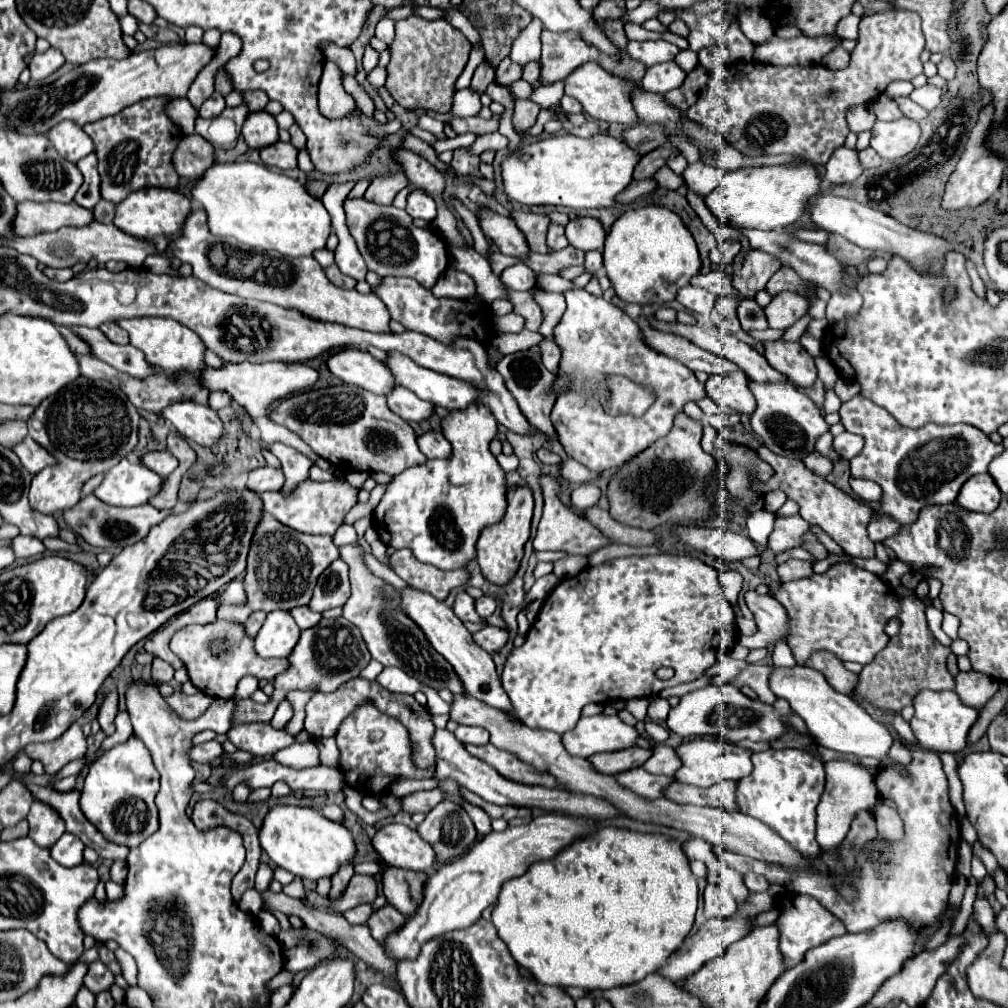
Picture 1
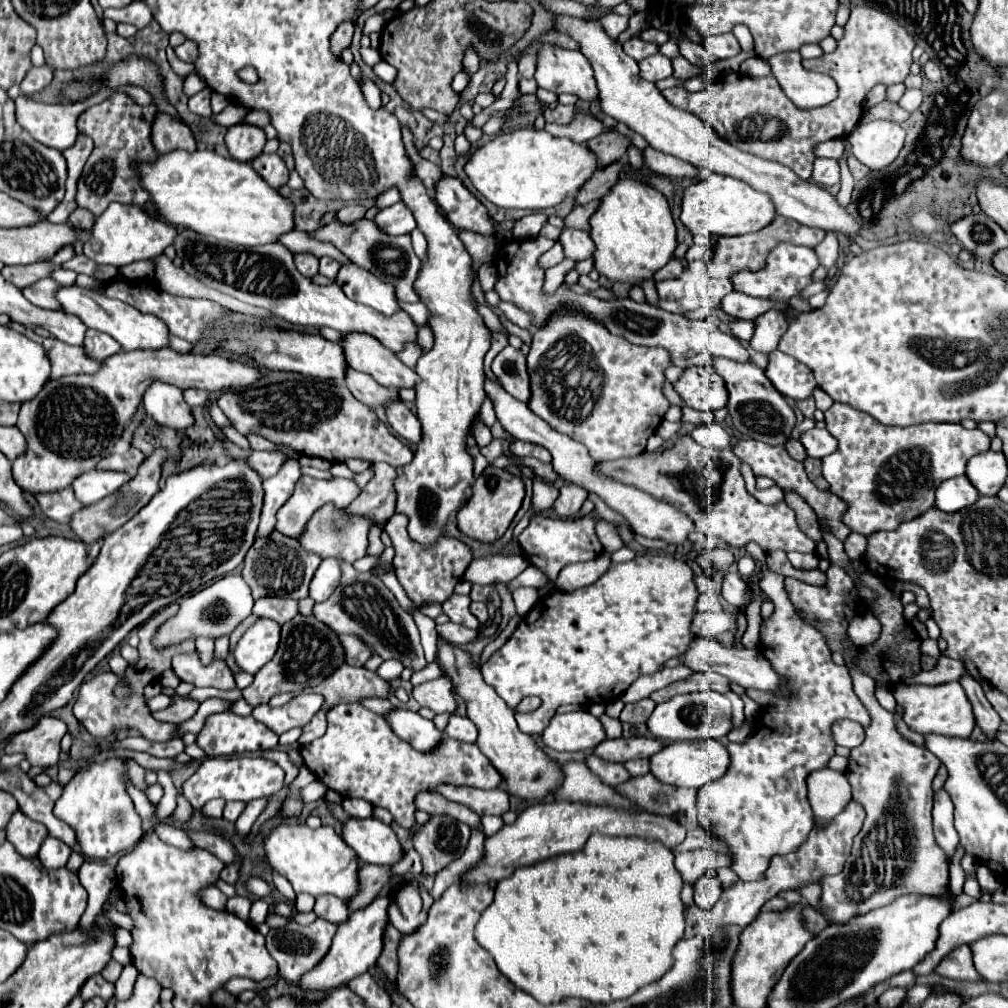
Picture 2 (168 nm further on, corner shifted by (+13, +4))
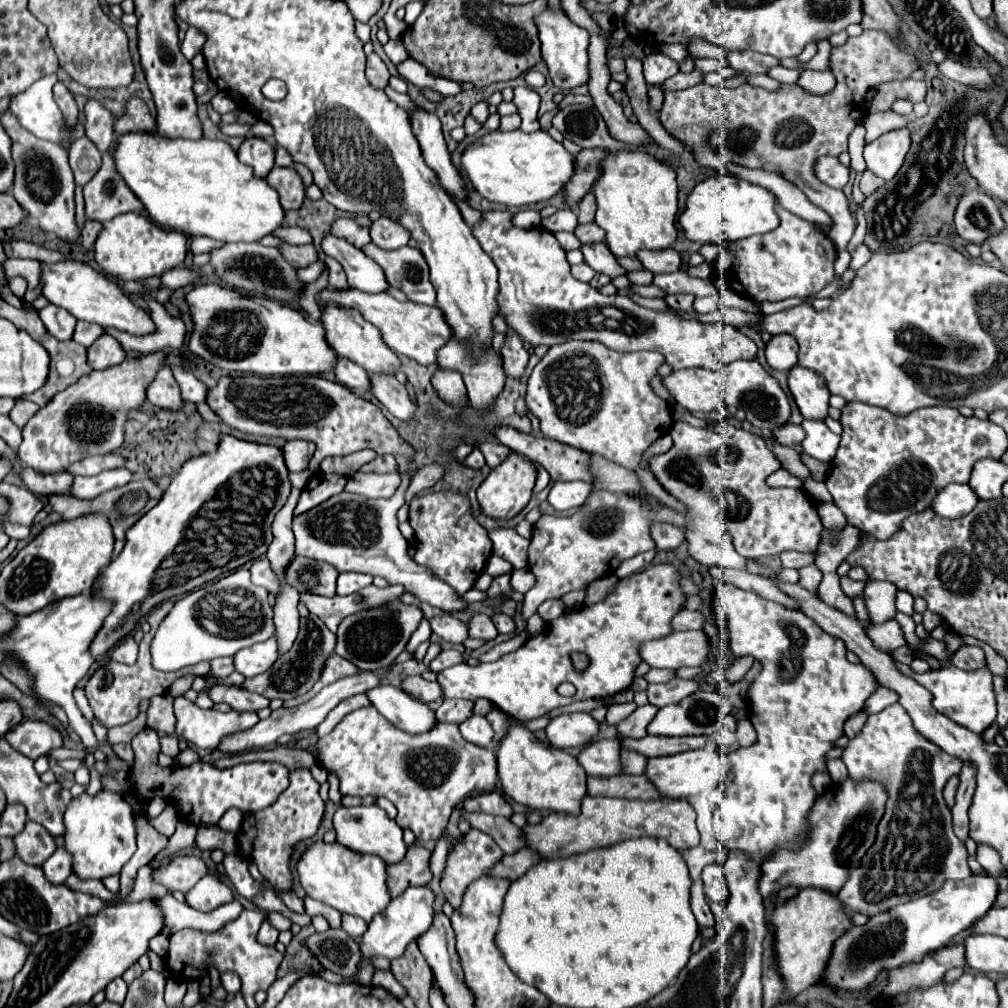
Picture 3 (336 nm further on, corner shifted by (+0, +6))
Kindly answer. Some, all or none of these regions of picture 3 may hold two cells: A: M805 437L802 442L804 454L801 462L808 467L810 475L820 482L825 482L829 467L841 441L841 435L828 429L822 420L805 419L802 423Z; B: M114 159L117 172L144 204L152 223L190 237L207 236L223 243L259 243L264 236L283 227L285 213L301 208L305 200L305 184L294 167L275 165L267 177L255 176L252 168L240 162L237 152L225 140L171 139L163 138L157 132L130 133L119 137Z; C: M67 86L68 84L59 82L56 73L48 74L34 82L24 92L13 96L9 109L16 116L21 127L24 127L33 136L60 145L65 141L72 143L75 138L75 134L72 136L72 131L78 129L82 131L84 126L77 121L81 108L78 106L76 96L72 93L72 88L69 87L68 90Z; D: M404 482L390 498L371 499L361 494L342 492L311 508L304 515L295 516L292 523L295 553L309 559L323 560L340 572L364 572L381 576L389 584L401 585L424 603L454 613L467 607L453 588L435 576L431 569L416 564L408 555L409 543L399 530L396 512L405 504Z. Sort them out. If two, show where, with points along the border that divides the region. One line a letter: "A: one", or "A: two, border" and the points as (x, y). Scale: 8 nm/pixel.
A: two, border (804, 453), (817, 459), (829, 464)
B: two, border (266, 177), (265, 179), (277, 192), (279, 201), (286, 211)
C: two, border (58, 80), (52, 86), (53, 100), (57, 104), (66, 124), (72, 126), (78, 122)
D: one

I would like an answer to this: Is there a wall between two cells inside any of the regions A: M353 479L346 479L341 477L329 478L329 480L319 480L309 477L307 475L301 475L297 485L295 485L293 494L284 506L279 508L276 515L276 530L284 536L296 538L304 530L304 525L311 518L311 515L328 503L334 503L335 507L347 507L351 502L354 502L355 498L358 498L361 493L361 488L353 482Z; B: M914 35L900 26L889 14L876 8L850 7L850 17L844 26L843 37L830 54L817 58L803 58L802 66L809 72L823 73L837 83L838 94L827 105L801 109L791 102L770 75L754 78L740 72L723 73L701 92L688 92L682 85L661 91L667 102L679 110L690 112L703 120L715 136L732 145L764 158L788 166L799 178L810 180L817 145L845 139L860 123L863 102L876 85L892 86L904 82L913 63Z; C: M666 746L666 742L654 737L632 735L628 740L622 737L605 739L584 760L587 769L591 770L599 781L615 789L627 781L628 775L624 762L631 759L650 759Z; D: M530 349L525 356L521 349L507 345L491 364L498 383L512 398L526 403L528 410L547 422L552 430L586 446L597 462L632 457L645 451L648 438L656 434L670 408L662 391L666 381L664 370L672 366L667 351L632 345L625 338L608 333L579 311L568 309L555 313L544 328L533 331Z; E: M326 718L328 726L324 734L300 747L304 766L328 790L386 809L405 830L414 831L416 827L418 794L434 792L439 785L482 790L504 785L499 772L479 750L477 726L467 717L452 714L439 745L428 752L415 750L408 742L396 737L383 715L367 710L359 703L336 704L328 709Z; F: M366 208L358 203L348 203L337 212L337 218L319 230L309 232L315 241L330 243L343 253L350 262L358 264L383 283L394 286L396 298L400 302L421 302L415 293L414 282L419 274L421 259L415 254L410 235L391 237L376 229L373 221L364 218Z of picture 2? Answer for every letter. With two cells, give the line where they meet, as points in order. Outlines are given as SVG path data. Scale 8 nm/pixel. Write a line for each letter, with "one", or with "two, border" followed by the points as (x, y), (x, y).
A: one
B: one
C: two, border (592, 752), (602, 759), (622, 763)
D: two, border (526, 356), (525, 364), (529, 381), (527, 402)
E: two, border (443, 733), (460, 741), (475, 743)
F: two, border (363, 218), (353, 224), (343, 224), (335, 221)

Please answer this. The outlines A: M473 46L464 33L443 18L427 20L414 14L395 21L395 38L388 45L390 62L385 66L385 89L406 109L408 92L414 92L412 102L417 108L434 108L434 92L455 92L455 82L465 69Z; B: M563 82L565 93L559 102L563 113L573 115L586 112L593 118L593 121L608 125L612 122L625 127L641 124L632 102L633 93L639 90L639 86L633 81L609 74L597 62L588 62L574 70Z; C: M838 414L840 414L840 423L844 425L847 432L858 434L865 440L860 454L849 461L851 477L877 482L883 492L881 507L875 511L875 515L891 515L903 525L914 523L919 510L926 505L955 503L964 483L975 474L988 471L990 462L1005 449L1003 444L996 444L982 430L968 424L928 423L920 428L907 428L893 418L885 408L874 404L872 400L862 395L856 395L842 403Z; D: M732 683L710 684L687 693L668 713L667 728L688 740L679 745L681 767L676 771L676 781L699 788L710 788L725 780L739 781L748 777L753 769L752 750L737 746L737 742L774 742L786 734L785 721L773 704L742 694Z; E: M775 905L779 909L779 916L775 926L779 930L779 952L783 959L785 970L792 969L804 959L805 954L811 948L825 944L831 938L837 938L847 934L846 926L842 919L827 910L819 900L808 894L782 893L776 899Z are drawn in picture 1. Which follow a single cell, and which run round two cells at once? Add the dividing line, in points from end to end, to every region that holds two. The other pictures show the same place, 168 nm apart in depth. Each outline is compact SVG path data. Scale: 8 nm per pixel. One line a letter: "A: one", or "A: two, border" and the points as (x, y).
A: one
B: two, border (565, 93), (573, 96), (582, 106), (583, 111)
C: one
D: two, border (688, 739), (695, 736), (716, 736), (735, 744)
E: one

